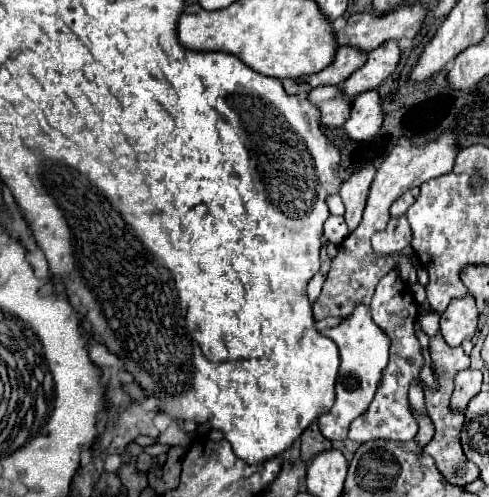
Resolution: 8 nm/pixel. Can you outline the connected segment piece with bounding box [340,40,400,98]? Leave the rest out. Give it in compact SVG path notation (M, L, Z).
M388 40L386 44L382 44L380 48L372 50L368 54L368 60L362 68L358 68L346 82L342 82L340 90L348 96L348 98L354 98L362 92L370 92L370 90L376 90L382 80L394 72L396 64L400 60L400 48L398 48L398 42L394 40Z

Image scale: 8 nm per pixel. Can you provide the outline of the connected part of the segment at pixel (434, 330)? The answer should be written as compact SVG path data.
M422 312L420 316L418 316L418 320L420 320L420 328L422 328L422 332L428 336L428 338L432 338L432 336L436 336L440 330L438 330L438 320L440 320L440 314L438 312Z

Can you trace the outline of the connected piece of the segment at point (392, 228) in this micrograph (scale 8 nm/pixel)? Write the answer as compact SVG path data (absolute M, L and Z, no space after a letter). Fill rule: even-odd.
M390 218L386 230L374 234L372 248L378 254L398 254L410 246L410 224L406 218Z

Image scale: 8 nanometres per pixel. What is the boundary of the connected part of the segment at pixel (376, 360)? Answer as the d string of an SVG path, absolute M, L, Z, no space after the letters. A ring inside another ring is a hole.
M356 306L356 310L340 326L328 328L322 334L338 344L342 364L340 364L338 386L336 386L336 396L338 398L336 398L332 410L322 414L322 418L318 418L318 426L320 426L320 432L328 440L346 440L352 420L366 412L366 406L370 404L370 400L372 400L372 396L378 388L378 382L382 378L382 370L388 366L390 340L372 322L368 306Z

